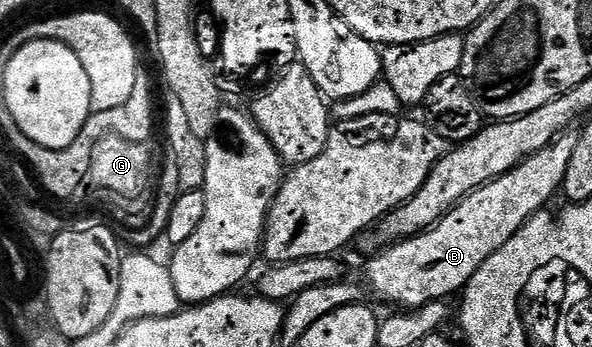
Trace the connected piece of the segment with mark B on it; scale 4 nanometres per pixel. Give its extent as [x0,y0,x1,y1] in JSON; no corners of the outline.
[365,134,576,310]

